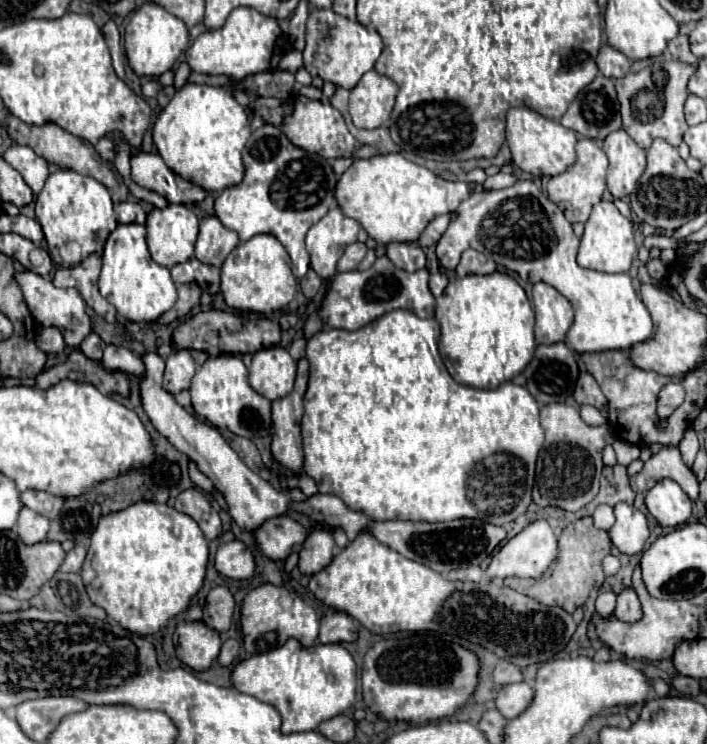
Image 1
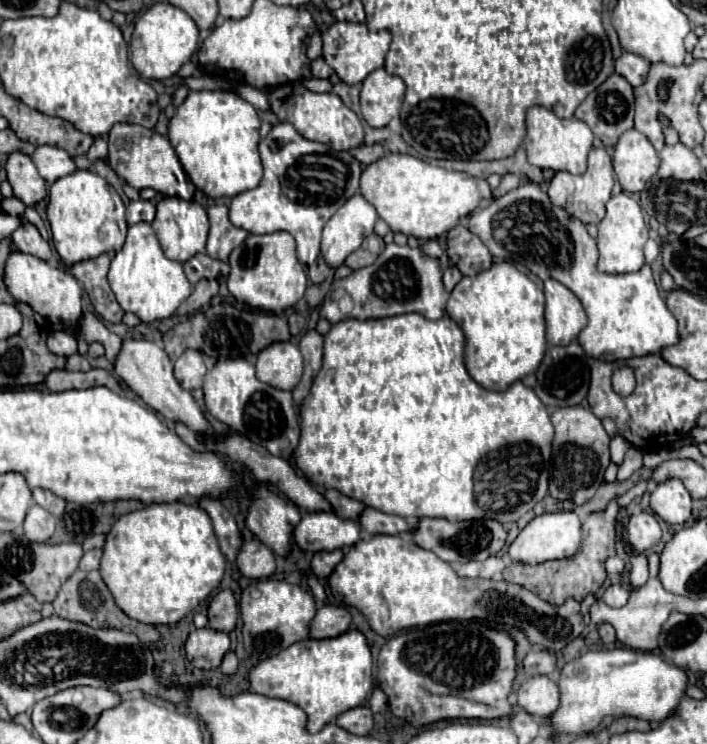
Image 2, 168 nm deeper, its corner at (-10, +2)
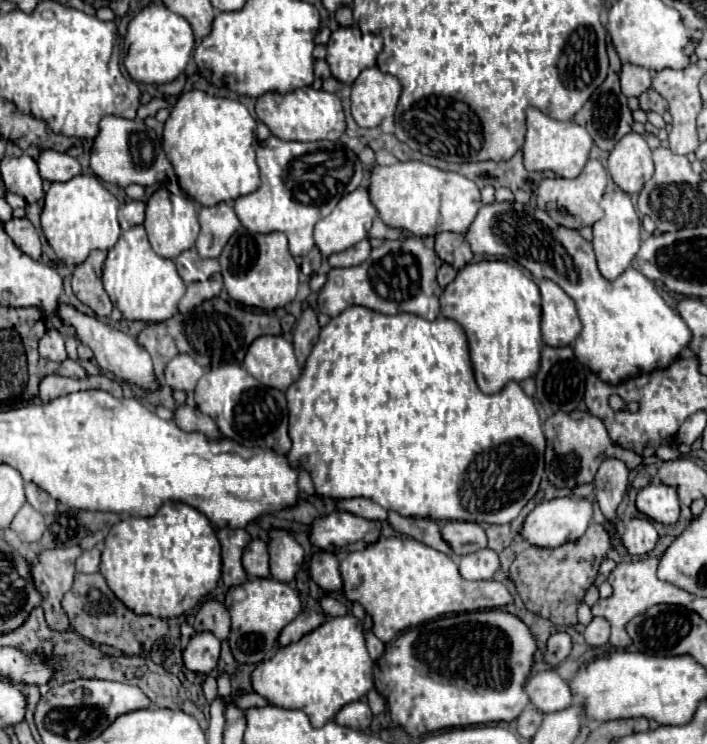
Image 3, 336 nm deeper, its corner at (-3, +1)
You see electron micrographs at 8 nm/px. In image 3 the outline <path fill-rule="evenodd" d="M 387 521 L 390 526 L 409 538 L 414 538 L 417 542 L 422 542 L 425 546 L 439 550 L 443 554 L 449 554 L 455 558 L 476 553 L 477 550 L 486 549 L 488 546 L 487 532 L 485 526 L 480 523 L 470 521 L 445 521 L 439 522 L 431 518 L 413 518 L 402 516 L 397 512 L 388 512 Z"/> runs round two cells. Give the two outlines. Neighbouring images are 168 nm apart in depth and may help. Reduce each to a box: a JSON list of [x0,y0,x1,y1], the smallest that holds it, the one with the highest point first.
[[387,511,453,556],[440,521,488,557]]

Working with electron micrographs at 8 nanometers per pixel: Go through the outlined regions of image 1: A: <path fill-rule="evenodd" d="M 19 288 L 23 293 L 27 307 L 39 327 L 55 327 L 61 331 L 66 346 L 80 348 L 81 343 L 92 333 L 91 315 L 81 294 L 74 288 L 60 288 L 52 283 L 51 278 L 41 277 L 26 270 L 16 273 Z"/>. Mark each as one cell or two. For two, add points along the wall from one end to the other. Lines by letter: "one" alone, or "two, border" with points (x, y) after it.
A: one

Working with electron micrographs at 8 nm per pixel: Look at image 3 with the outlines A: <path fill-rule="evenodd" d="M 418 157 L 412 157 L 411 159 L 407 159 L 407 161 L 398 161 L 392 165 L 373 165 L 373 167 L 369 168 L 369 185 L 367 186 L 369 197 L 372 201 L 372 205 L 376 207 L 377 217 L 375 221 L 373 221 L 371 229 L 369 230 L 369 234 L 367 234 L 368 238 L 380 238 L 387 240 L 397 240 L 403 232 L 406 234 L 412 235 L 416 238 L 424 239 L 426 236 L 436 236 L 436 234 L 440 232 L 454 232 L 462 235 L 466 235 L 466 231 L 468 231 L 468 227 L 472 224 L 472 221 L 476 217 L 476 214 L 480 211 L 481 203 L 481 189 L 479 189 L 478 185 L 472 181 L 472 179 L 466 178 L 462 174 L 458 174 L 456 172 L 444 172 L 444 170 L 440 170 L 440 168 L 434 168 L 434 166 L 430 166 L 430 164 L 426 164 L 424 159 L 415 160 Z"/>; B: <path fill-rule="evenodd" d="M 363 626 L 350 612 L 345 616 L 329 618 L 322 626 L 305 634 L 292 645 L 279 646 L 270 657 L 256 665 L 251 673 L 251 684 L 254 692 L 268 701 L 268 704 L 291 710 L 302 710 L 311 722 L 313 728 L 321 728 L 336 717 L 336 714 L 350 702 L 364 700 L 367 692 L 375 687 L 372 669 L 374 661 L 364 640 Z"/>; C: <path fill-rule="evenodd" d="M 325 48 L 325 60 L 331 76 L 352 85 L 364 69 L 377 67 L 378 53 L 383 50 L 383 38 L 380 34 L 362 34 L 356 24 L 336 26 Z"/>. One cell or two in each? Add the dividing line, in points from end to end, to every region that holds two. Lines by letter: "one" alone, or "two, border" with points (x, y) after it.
A: two, border (377, 217), (390, 227), (398, 227), (404, 231)
B: one
C: one

